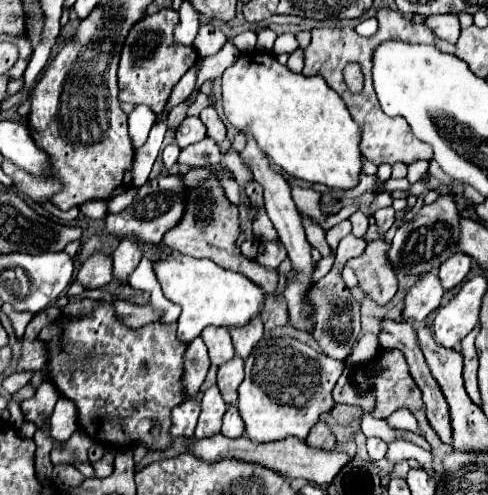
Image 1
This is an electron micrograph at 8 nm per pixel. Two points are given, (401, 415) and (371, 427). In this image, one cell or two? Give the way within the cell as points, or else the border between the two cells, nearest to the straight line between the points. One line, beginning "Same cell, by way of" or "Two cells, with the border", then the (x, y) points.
Two cells, with the border (386, 420), (386, 423), (390, 425), (390, 427), (411, 431), (417, 433), (418, 435), (422, 435)

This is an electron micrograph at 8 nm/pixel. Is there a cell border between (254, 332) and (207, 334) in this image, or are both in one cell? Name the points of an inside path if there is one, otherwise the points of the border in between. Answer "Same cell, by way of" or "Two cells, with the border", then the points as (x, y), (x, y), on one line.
Two cells, with the border (229, 328), (232, 343), (235, 349), (235, 355)

